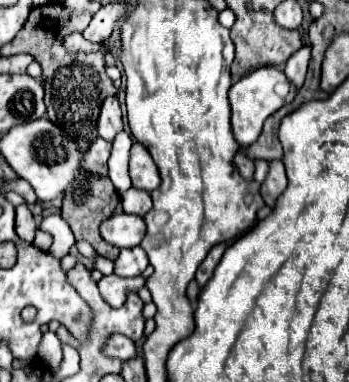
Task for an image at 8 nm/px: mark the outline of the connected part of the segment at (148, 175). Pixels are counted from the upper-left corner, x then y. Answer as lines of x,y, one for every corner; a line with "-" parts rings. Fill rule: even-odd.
134,142
132,150
130,150
130,178
132,178
132,186
152,192
160,186
160,174
158,168
150,156
150,152

